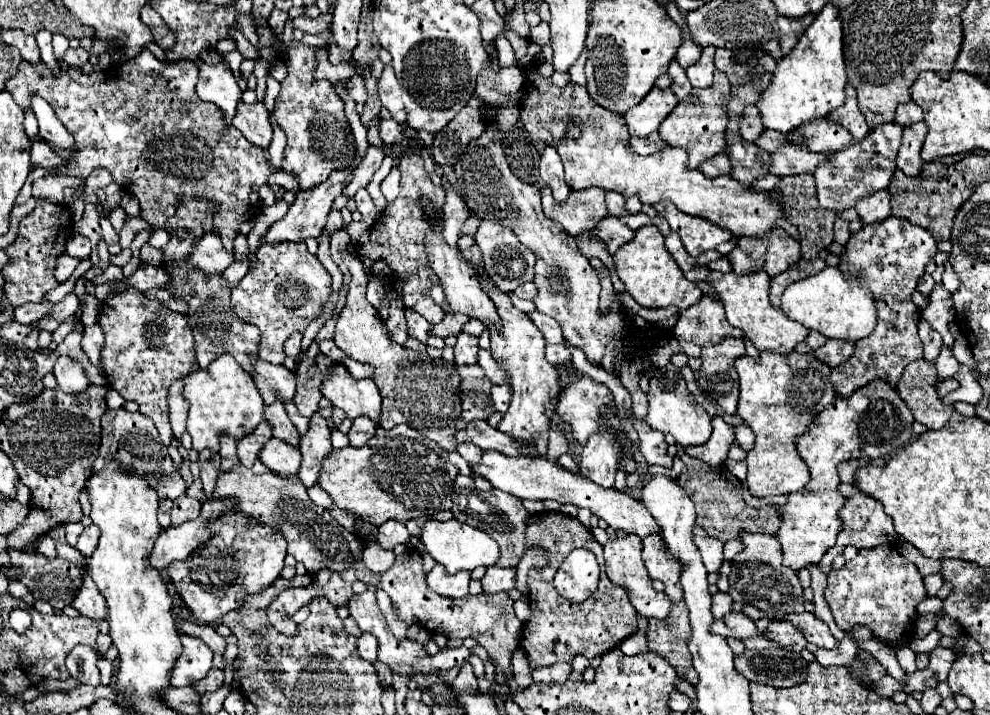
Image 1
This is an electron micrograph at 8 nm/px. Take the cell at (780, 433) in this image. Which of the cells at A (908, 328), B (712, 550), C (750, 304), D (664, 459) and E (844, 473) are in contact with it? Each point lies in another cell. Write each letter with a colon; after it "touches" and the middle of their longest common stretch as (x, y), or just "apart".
A: touches (832, 381)
B: apart
C: touches (777, 351)
D: apart
E: apart

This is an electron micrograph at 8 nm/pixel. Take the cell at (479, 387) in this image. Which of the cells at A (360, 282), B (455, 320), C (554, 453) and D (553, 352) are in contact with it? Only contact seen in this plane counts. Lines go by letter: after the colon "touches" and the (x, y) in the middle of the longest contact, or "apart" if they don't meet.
A: touches (460, 398)
B: apart
C: apart
D: apart

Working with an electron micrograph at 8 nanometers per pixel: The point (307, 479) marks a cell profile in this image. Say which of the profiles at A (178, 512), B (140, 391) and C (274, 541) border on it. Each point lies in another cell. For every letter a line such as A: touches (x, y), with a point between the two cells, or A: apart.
A: apart
B: apart
C: apart

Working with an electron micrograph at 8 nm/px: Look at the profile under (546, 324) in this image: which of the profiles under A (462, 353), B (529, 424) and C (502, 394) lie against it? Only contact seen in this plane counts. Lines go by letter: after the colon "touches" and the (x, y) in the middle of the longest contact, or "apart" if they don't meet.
A: apart
B: touches (538, 328)
C: apart

